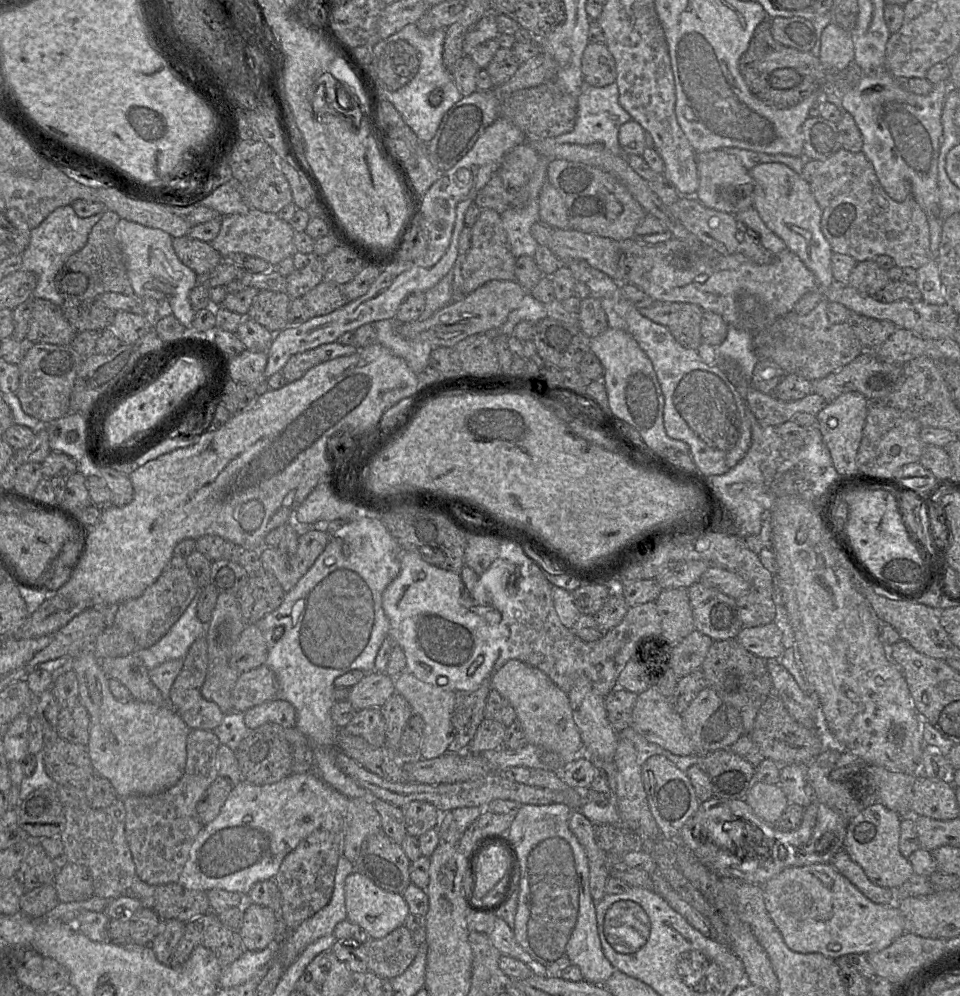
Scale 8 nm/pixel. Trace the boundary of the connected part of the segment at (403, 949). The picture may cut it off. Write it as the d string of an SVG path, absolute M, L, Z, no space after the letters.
M405 925L381 939L370 940L367 947L367 967L382 980L403 974L414 961L418 945Z

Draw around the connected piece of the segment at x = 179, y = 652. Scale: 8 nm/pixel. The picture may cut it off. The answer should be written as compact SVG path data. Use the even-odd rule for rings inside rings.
M199 592L189 603L180 618L169 631L149 648L137 648L133 652L148 670L169 660L183 659L193 642L205 636L206 625L197 618Z

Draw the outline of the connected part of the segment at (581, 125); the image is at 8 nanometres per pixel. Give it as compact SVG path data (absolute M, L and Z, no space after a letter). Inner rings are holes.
M616 83L599 88L584 86L584 89L577 97L577 118L574 129L556 137L555 141L559 144L579 145L599 143L614 155L620 155L622 149L618 141L619 129L624 123L631 120L630 114L619 103L619 89Z

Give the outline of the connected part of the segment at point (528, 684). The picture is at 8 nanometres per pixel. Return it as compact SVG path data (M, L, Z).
M510 659L492 674L490 685L514 708L528 744L557 754L564 765L573 762L583 752L581 735L573 718L568 693L542 670L518 659Z

